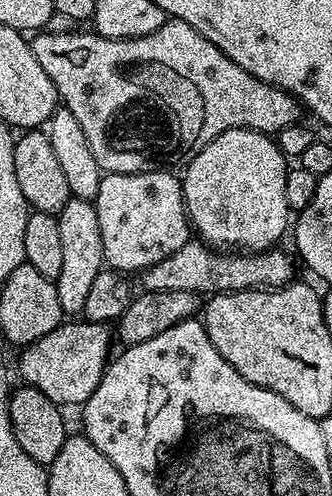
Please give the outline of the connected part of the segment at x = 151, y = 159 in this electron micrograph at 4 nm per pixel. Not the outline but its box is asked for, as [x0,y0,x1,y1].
[29,18,300,175]

